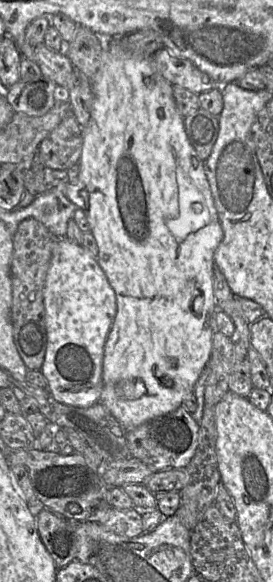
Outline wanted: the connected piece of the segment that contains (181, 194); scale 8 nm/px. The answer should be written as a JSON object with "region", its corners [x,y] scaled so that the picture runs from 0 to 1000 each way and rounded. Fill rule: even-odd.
{"region":[[[414,64],[377,65],[385,70],[377,69],[370,108],[355,124],[333,134],[341,158],[333,201],[319,216],[300,220],[304,253],[289,277],[293,294],[286,311],[275,316],[227,313],[201,321],[220,325],[260,347],[308,363],[330,387],[333,400],[355,416],[355,450],[421,500],[429,538],[381,596],[374,625],[381,665],[359,692],[370,692],[458,739],[476,739],[667,698],[674,687],[692,686],[703,675],[711,675],[718,656],[769,619],[777,579],[791,569],[788,534],[795,533],[780,497],[784,435],[817,411],[817,395],[747,294],[747,280],[725,270],[711,253],[696,246],[678,227],[674,201],[648,187],[634,167],[634,146],[579,124],[557,98],[487,95],[432,76],[418,76]],[[711,349],[740,352],[744,357],[733,366],[707,363],[700,354]],[[619,615],[648,617],[645,631],[630,631],[619,625]],[[601,648],[619,648],[634,655],[626,665],[612,665],[593,658]],[[447,653],[480,655],[491,660],[498,660],[498,653],[516,653],[531,663],[531,675],[495,686],[432,682],[421,665]]]}

